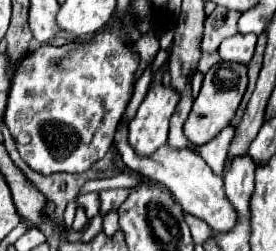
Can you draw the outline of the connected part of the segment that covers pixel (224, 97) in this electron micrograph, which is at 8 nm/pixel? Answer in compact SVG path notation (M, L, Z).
M217 62L209 68L209 72L203 78L201 84L201 92L197 96L197 100L193 102L191 114L185 122L185 136L189 138L189 142L193 146L201 146L205 142L209 142L211 138L215 138L225 126L229 126L243 94L247 88L247 66L239 64L239 62Z

